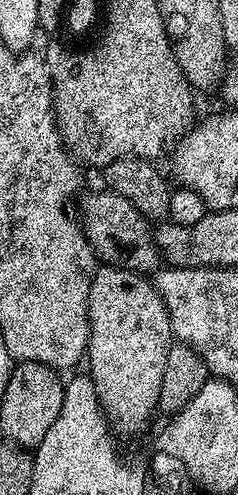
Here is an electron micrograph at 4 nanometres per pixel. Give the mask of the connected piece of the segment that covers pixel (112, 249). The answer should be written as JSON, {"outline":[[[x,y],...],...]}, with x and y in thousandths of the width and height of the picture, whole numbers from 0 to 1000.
{"outline":[[[458,384],[424,386],[378,388],[361,398],[340,398],[336,451],[395,501],[399,519],[445,537],[534,541],[601,554],[660,549],[685,523],[647,487],[634,446],[597,436],[588,424],[571,424],[571,416],[538,408],[538,400],[504,400],[504,392]]]}

